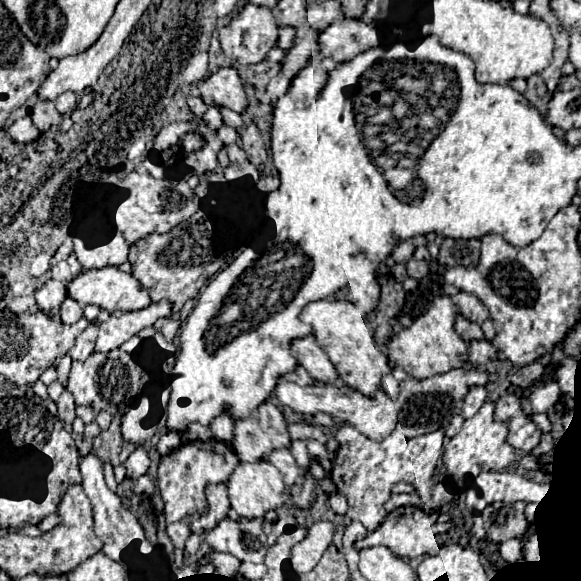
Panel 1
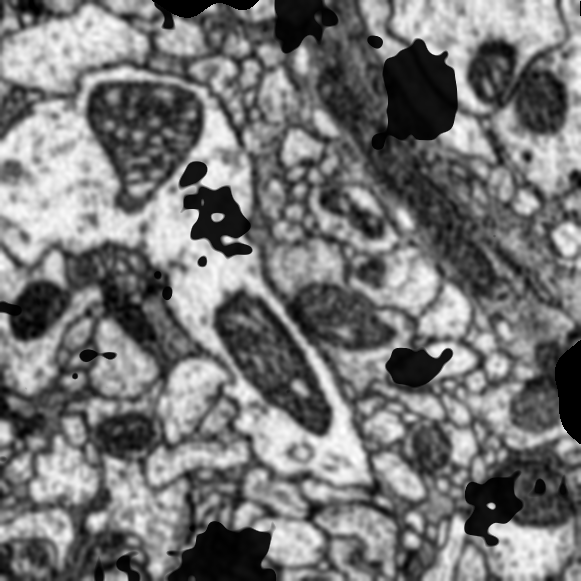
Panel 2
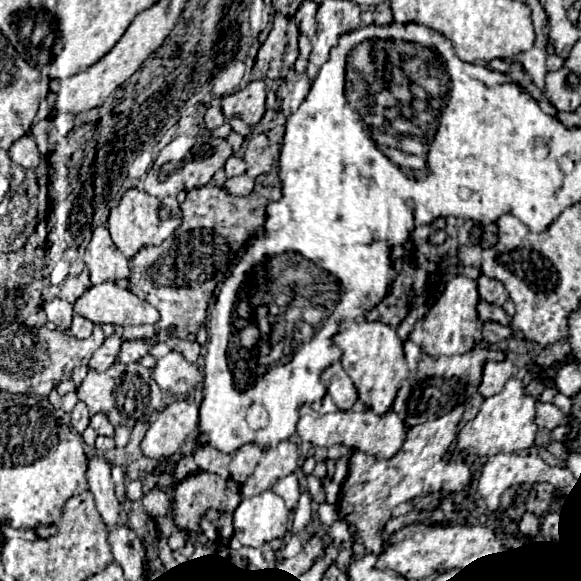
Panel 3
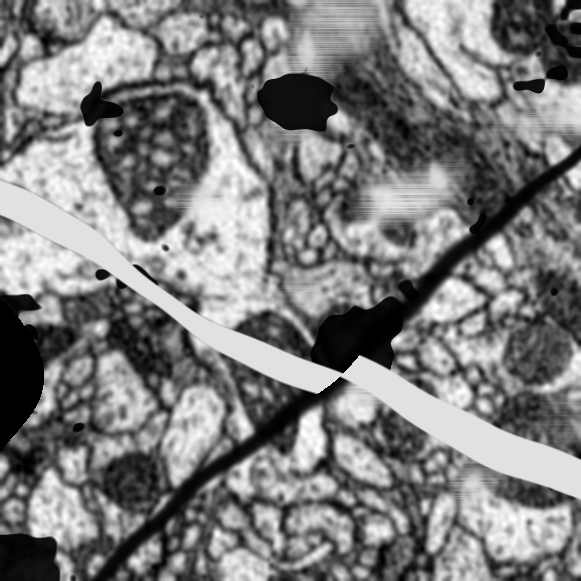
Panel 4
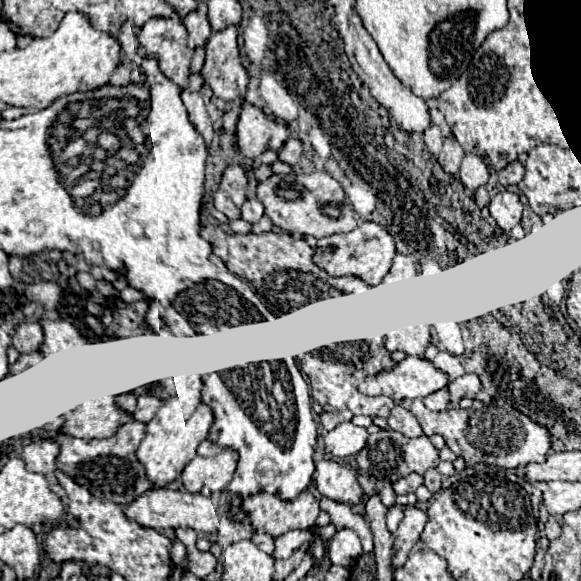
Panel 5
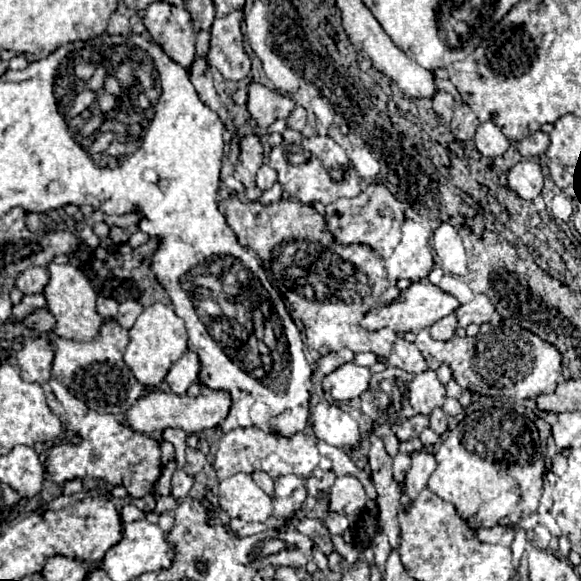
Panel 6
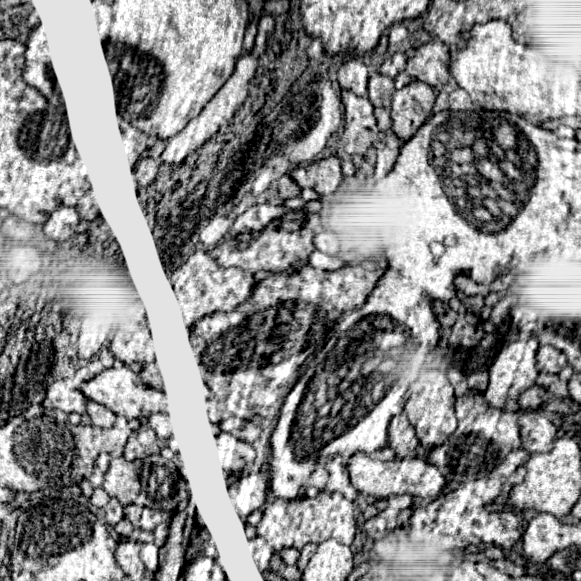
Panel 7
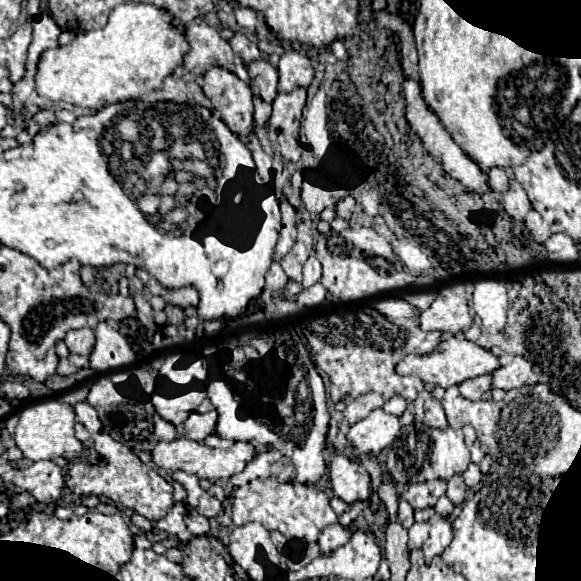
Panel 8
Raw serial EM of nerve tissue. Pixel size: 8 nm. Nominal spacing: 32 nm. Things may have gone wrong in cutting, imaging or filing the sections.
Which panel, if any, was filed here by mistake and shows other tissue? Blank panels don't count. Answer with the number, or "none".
none

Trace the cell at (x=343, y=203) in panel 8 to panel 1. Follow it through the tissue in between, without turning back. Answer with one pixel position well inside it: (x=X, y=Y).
(x=195, y=104)

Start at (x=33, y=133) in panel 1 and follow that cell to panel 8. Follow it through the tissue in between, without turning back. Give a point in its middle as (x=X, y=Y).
(x=562, y=249)

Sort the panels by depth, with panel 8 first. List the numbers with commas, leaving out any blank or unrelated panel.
8, 7, 6, 5, 4, 3, 2, 1

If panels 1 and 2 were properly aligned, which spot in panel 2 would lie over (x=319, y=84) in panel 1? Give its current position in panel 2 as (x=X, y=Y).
(x=232, y=111)

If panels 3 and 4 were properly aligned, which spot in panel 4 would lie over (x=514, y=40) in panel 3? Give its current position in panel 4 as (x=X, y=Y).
(x=32, y=97)

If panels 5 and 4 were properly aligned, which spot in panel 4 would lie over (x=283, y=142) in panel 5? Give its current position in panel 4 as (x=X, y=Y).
(x=341, y=156)

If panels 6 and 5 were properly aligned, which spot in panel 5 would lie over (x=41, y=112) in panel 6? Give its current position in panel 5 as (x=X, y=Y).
(x=29, y=157)

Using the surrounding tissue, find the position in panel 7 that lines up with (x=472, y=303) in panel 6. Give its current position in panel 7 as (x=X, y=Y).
(x=72, y=390)

